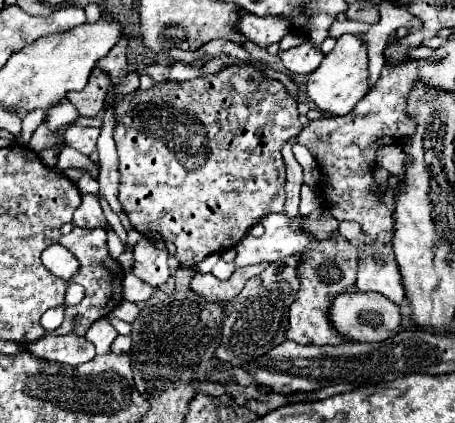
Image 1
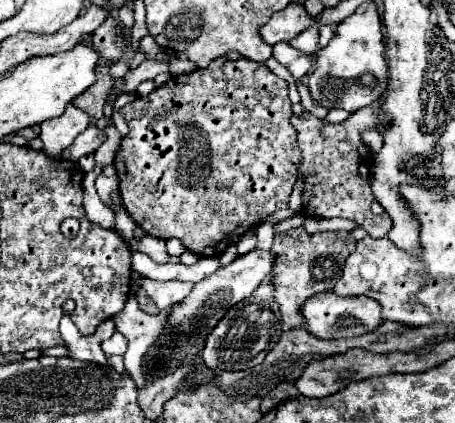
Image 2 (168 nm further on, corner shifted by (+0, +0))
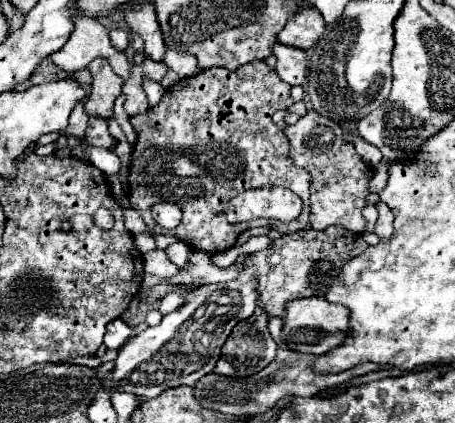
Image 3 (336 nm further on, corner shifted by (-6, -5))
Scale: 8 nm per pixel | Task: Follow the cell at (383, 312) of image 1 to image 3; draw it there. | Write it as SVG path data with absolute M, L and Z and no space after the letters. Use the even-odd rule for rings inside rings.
M308 297L290 301L286 305L286 317L284 317L284 337L288 347L294 347L302 353L314 353L314 355L326 355L330 349L340 347L348 337L350 331L350 311L342 305L328 303L324 297Z

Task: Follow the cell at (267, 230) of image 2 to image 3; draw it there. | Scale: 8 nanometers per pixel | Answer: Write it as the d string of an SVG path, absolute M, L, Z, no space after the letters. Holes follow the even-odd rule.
M192 251L188 265L184 269L180 269L180 273L176 277L162 281L152 291L140 293L138 297L152 303L156 299L162 299L162 295L174 287L190 287L196 283L226 283L226 281L236 279L238 273L242 273L242 267L244 267L244 263L234 263L228 269L218 269L216 265L212 265L210 255L206 255L202 251Z

